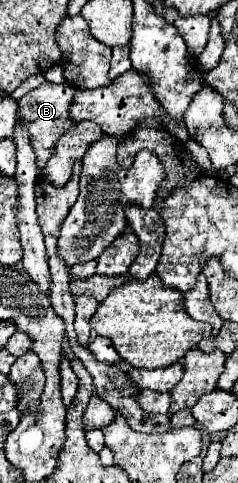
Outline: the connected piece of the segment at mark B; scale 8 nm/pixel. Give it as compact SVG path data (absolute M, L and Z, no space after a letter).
M44 82L38 90L28 92L20 102L20 116L24 116L24 124L28 124L28 136L32 140L32 146L36 148L36 166L38 170L42 170L46 166L46 162L50 160L56 140L60 136L64 136L64 132L70 132L70 128L76 126L74 120L70 120L70 104L74 100L74 92L76 88L68 82L64 84L52 84L52 82Z

